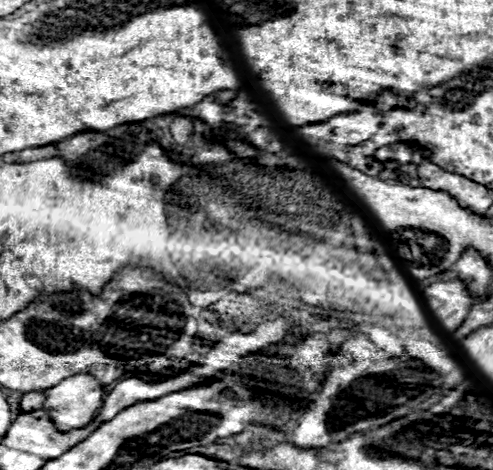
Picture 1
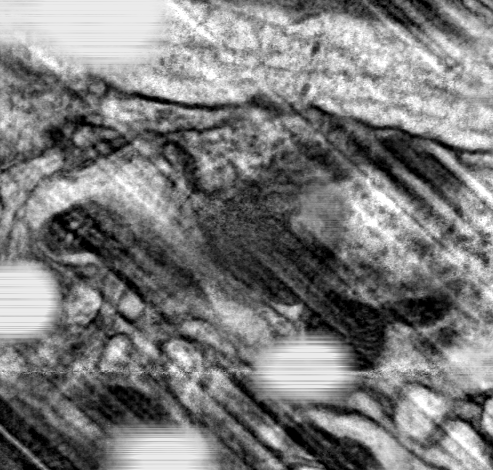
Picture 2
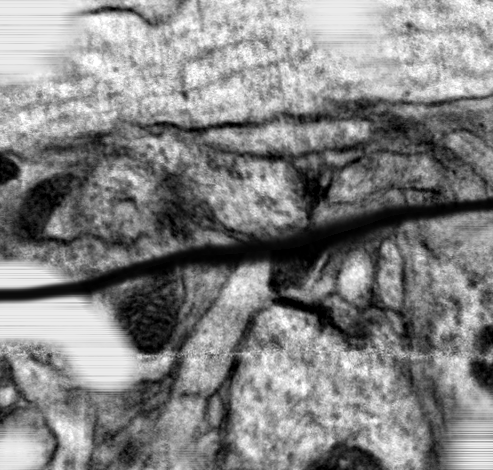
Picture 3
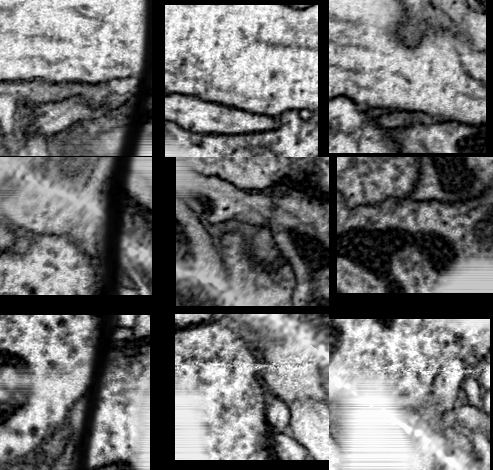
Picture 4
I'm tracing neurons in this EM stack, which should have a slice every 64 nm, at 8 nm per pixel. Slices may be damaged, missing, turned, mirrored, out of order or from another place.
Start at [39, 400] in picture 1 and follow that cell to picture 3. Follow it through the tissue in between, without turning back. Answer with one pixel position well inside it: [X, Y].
[7, 395]

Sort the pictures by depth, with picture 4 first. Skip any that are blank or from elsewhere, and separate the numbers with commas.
4, 3, 2, 1

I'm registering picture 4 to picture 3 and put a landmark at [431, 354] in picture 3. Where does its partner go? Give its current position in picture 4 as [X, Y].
[72, 378]

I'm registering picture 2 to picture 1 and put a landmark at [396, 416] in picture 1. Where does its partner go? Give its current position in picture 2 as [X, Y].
[108, 435]

